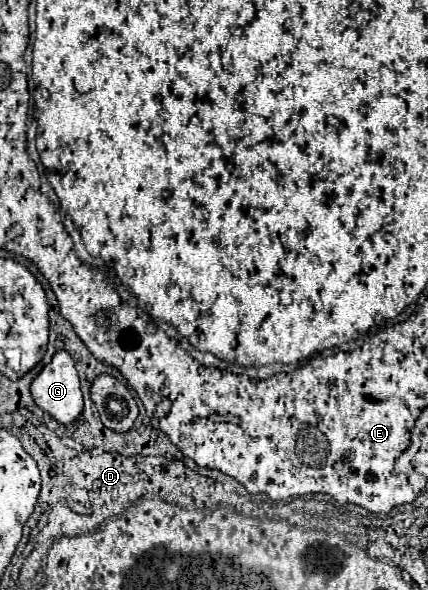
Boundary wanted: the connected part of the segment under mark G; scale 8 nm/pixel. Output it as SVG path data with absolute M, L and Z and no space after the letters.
M66 351L54 353L52 361L32 383L34 403L50 413L58 423L72 423L82 413L80 377L72 357Z

